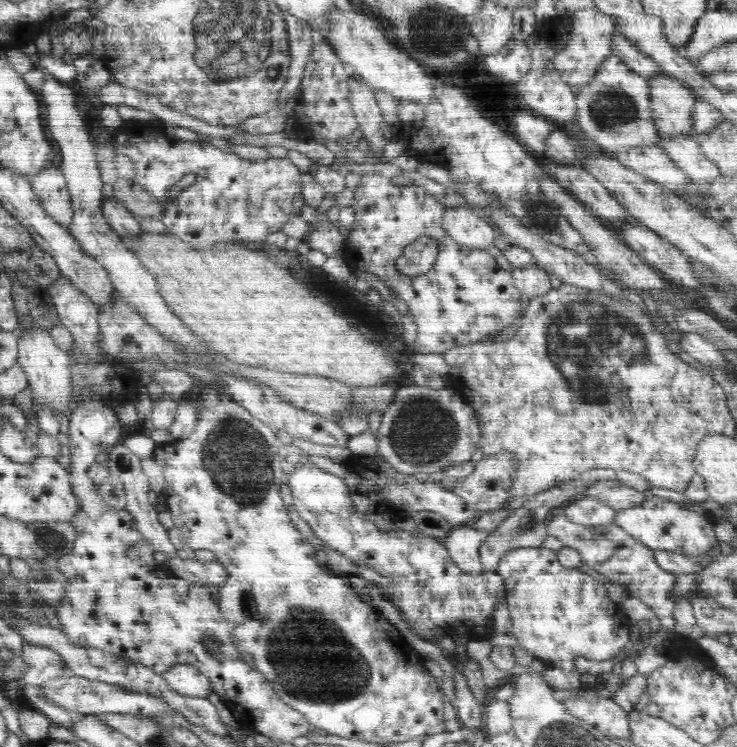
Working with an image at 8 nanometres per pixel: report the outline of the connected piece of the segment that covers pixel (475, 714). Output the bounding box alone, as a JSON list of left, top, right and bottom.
[454,672,484,728]

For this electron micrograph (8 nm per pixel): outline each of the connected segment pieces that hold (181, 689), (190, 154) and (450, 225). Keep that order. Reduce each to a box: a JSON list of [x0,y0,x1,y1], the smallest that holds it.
[[162,664,212,698],[113,132,305,248],[442,207,498,249]]

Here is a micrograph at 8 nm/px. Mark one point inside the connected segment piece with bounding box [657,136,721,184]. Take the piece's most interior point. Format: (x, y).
(685, 152)

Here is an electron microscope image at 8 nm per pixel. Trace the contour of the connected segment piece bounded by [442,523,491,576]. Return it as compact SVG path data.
M474 523L466 526L456 526L442 541L449 551L454 563L460 570L474 576L484 572L480 562L480 548L491 532L476 530Z

